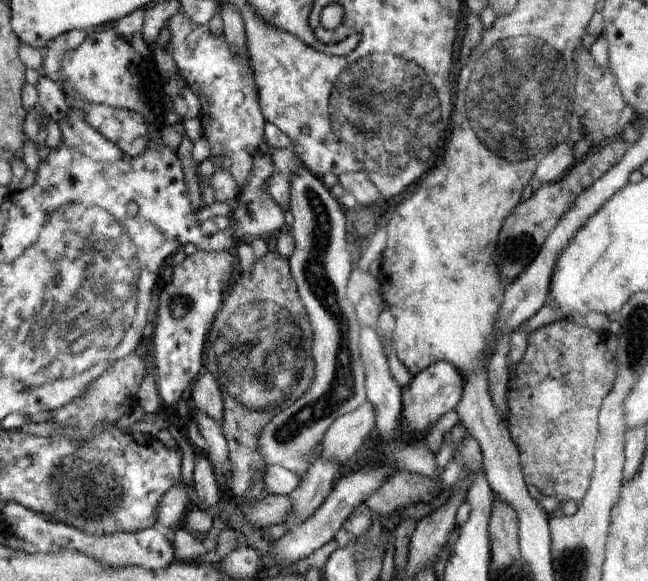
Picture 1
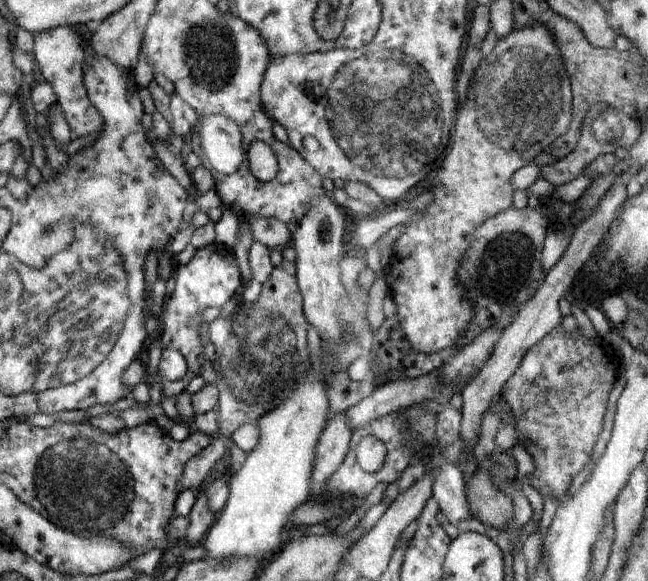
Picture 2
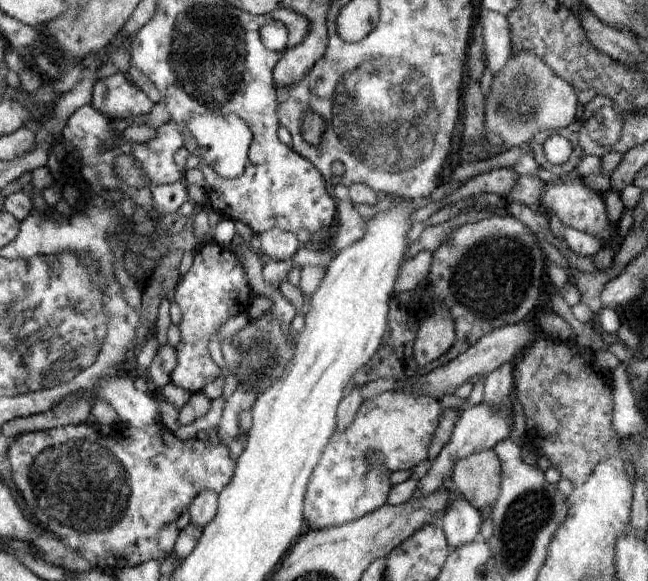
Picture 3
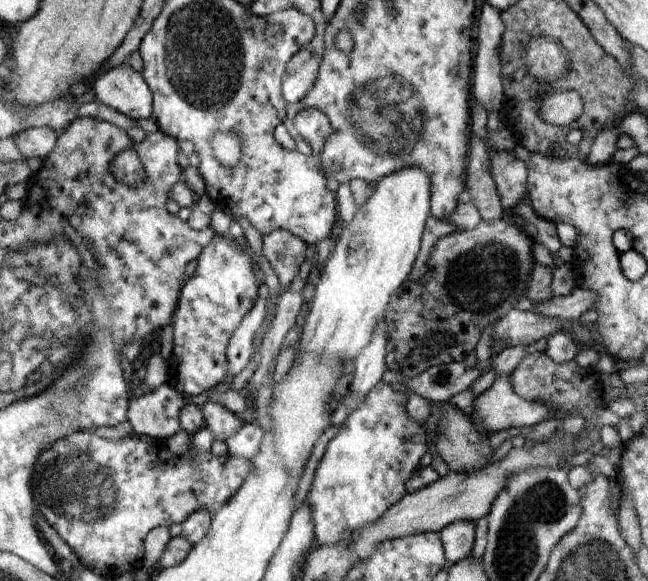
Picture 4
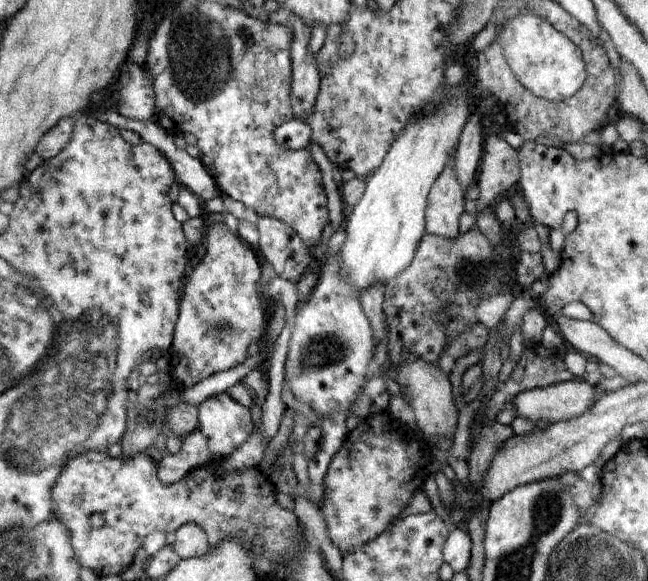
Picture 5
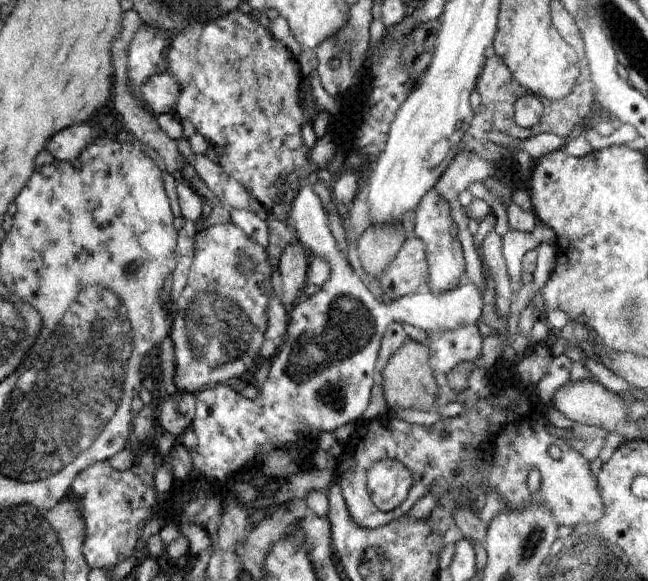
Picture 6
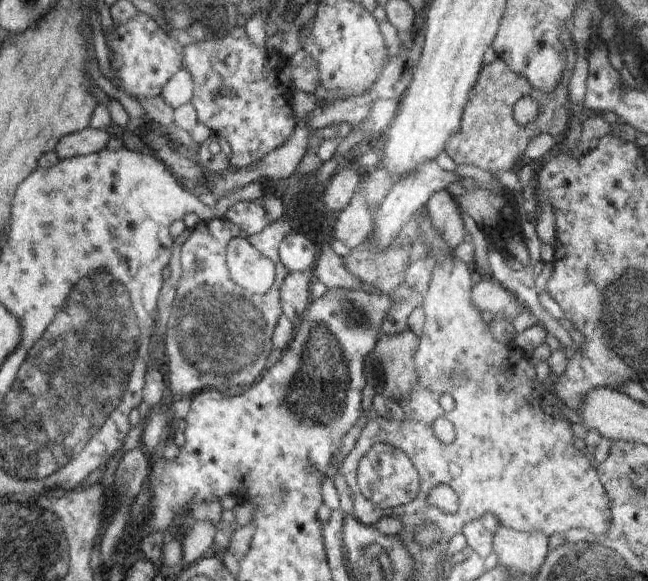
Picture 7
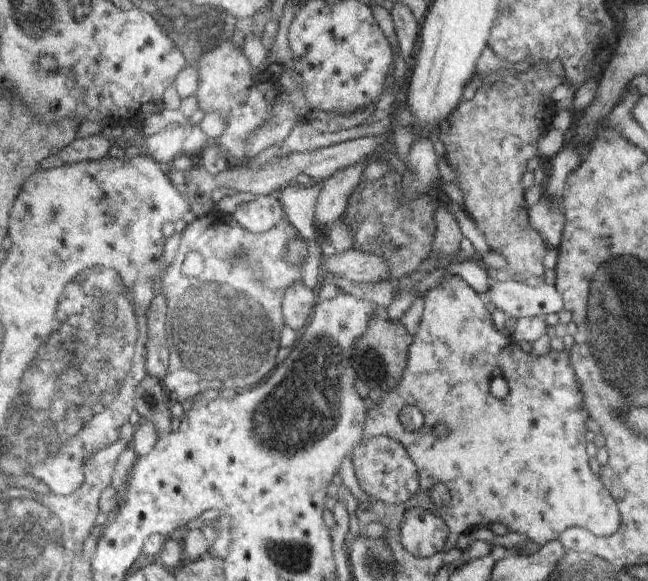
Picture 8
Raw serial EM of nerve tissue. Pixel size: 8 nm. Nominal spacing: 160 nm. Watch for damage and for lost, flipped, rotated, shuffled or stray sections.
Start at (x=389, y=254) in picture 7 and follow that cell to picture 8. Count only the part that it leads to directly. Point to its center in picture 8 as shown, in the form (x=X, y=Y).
(x=358, y=267)

